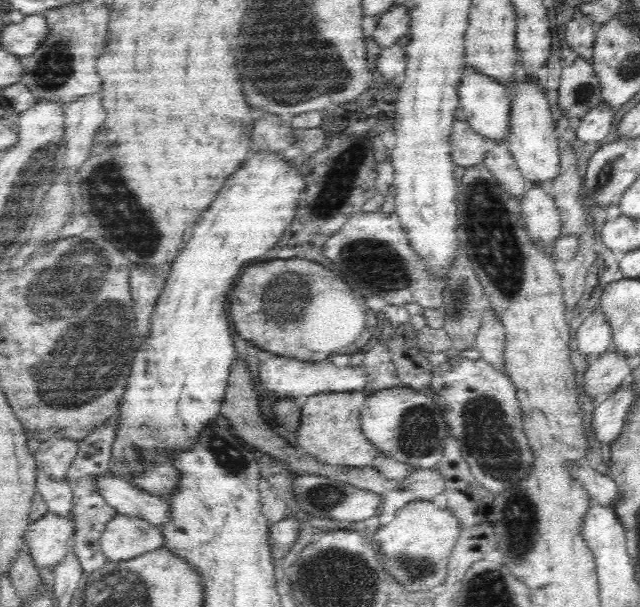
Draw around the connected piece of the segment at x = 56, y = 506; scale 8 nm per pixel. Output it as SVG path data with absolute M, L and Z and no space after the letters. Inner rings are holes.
M41 469L36 471L36 492L46 502L48 510L57 516L71 518L72 491L67 481L53 481Z

